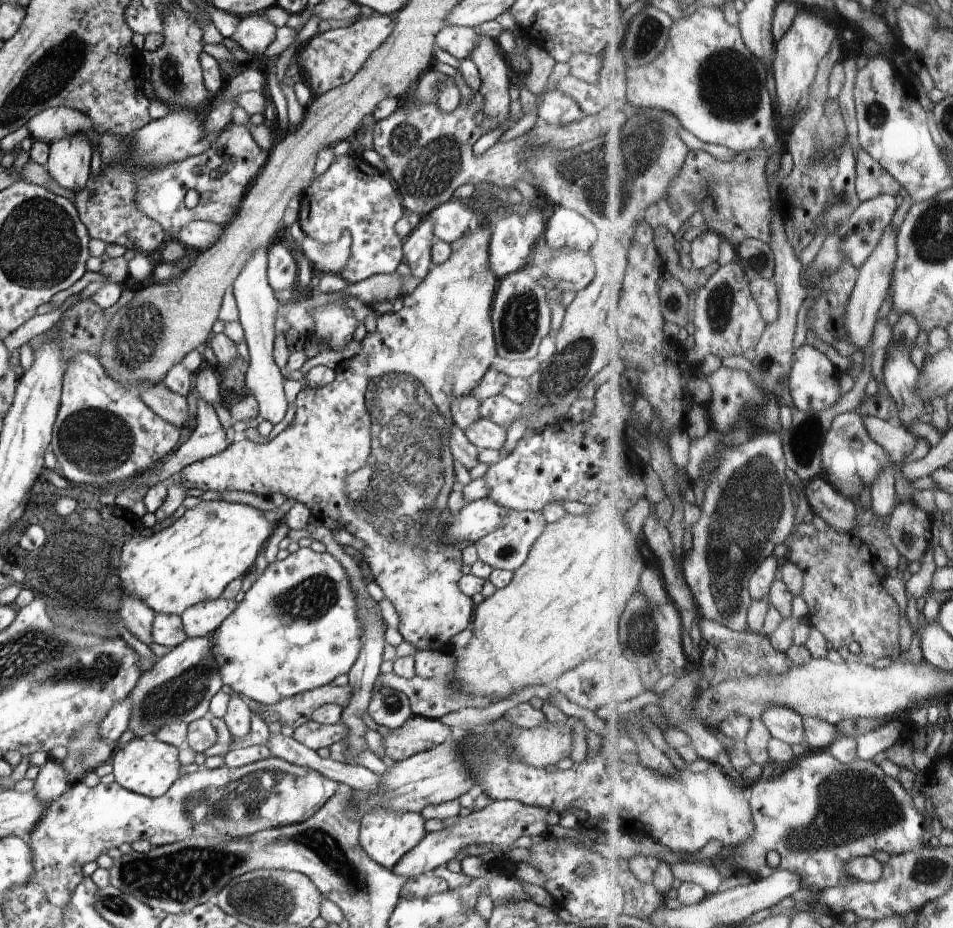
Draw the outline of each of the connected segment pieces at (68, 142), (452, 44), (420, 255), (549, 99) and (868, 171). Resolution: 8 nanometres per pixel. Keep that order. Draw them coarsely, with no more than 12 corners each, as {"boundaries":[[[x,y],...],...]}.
{"boundaries":[[[85,135],[49,145],[45,167],[60,186],[81,191],[91,175]],[[446,24],[435,36],[441,48],[462,60],[480,39],[474,28]],[[425,216],[404,239],[403,256],[416,282],[433,265],[438,240],[435,224]],[[558,89],[542,95],[540,122],[566,127],[581,106]],[[870,151],[859,152],[863,201],[905,186]]]}

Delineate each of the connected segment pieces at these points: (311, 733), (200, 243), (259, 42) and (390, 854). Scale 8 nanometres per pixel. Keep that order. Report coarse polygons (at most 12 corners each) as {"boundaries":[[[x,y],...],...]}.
{"boundaries":[[[314,720],[294,729],[293,740],[318,751],[342,741],[340,722]],[[192,221],[176,239],[205,251],[221,239],[221,221]],[[262,11],[241,17],[231,39],[262,57],[276,28]],[[376,807],[361,818],[359,841],[391,869],[427,834],[412,811]]]}

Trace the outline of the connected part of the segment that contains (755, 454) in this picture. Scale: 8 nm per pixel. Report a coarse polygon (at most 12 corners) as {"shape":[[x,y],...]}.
{"shape":[[782,434],[692,438],[718,461],[683,568],[703,614],[753,628],[752,574],[798,524]]}

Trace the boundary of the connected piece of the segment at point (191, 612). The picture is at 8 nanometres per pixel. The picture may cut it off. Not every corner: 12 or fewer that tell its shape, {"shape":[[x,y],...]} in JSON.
{"shape":[[223,597],[180,615],[188,638],[210,635],[236,606]]}

